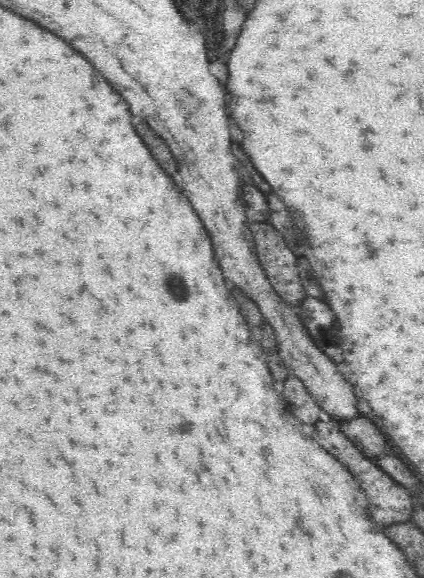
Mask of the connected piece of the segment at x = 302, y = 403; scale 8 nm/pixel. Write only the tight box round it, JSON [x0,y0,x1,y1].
[284,375,321,425]

